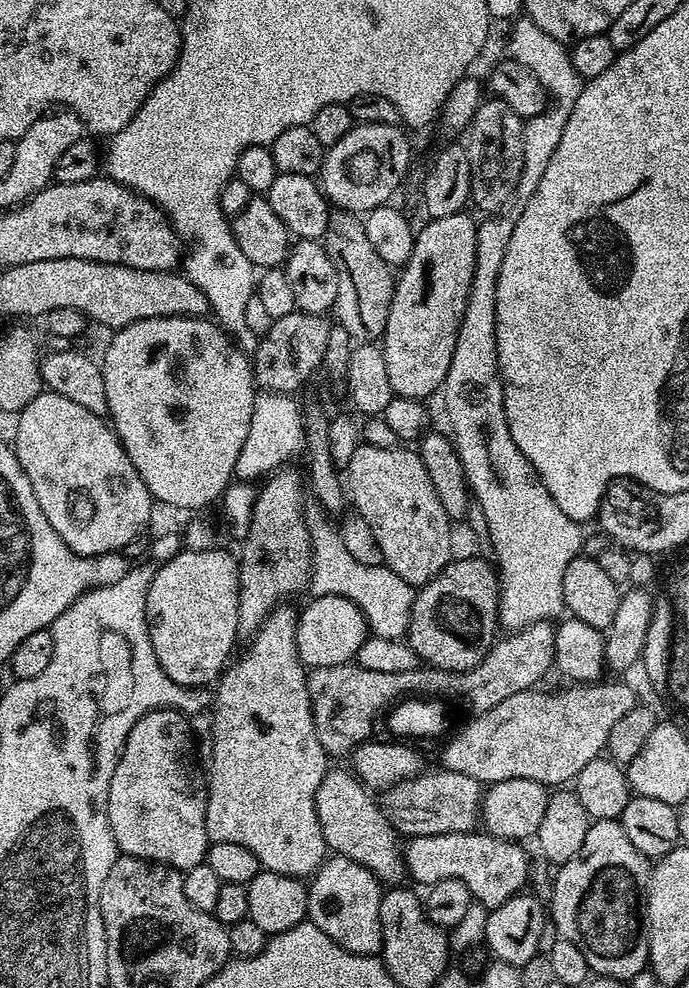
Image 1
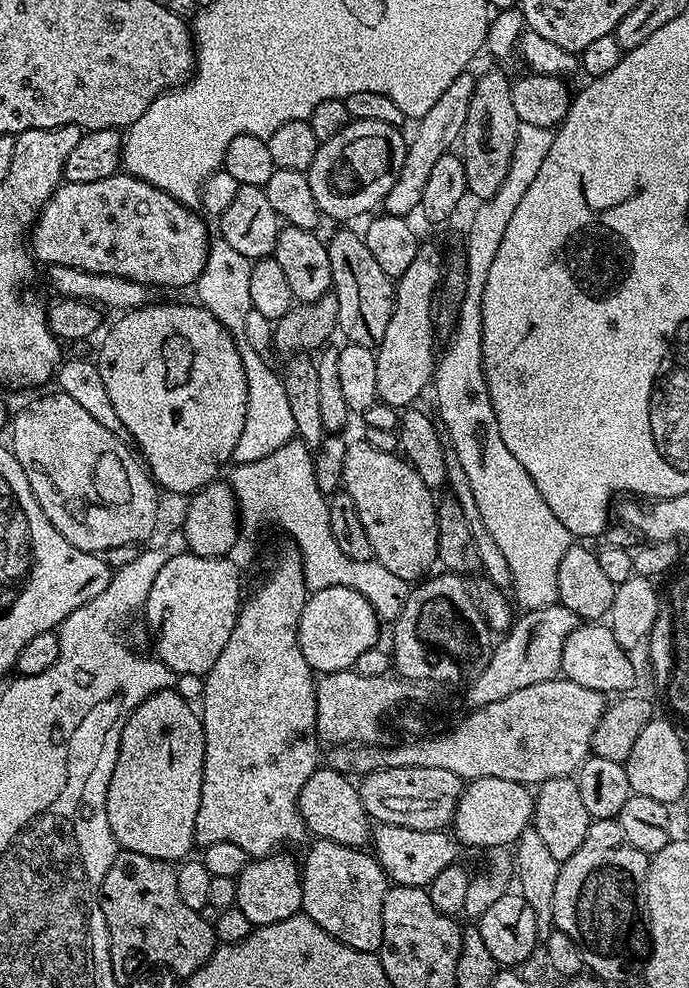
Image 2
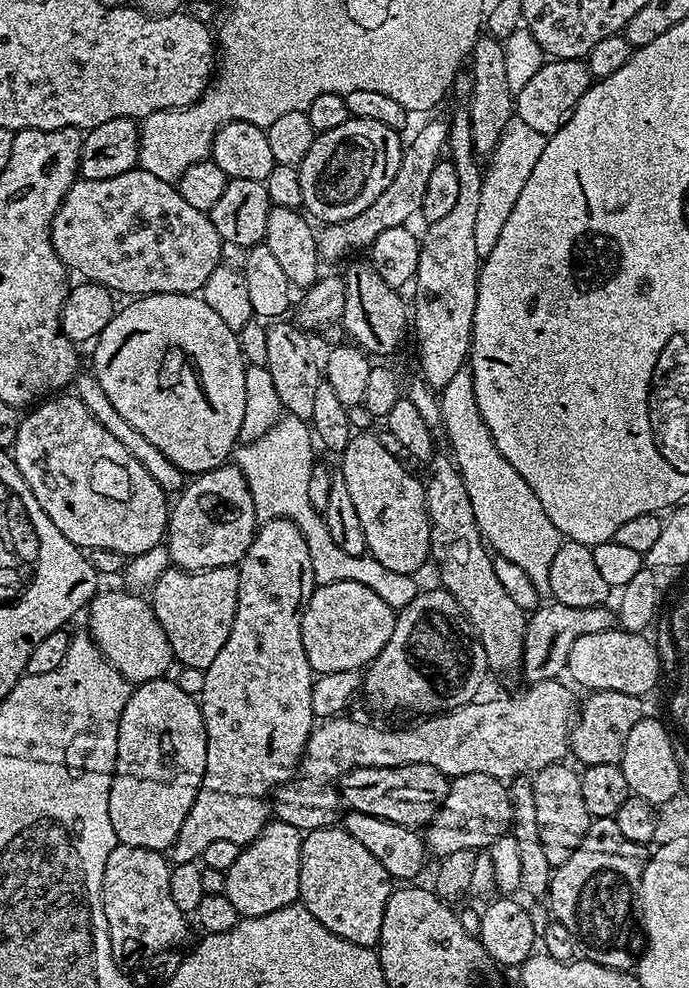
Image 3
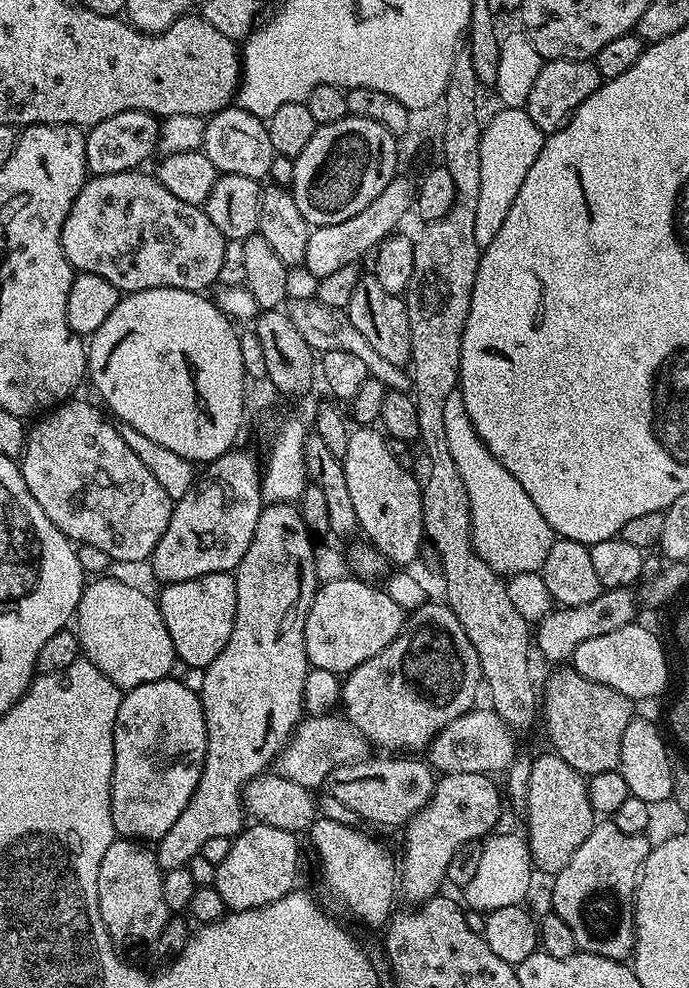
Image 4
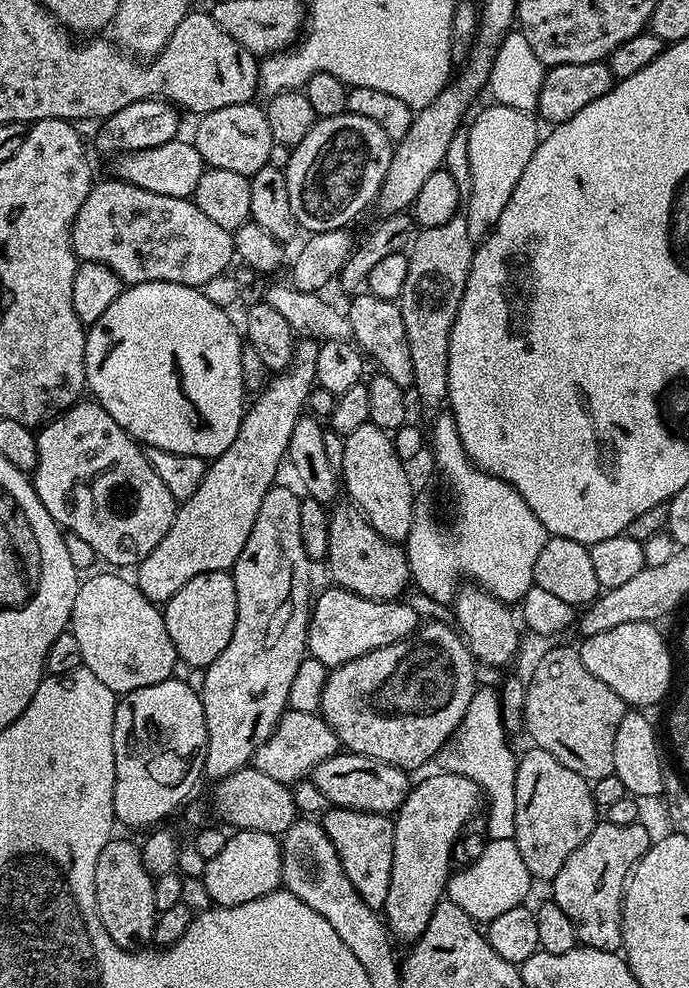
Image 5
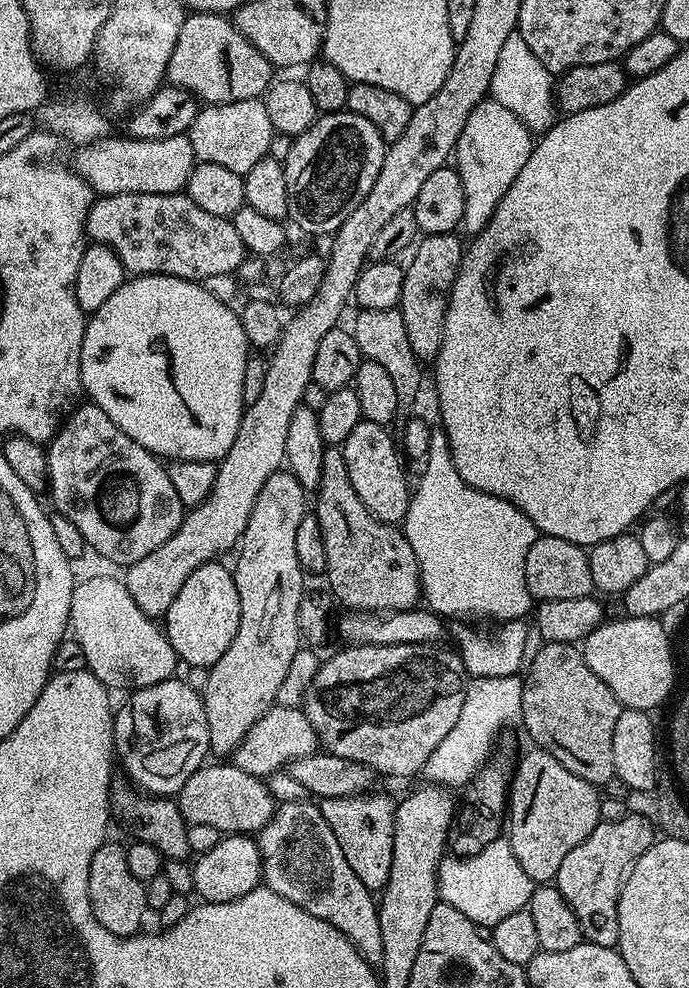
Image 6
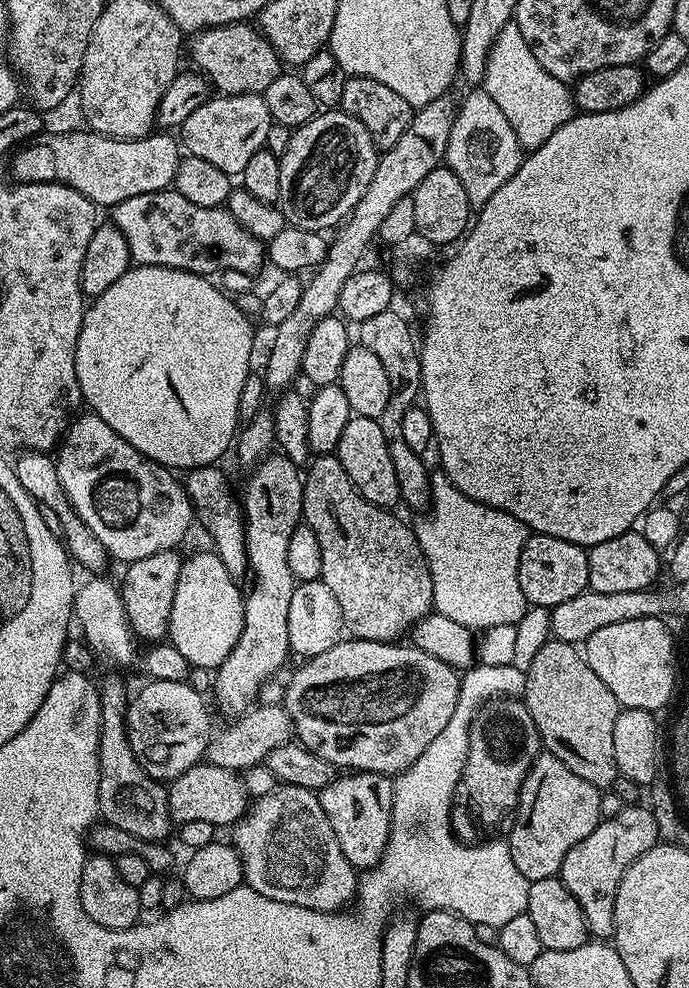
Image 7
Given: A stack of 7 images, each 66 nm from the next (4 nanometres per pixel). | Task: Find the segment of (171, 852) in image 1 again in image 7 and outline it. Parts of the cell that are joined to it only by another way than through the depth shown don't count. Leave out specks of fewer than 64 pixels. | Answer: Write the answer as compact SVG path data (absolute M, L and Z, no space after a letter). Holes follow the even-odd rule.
M153 679L140 693L131 697L128 706L128 737L134 750L134 758L150 774L161 782L177 780L190 766L205 759L208 742L214 727L208 721L208 708L204 700L189 685L180 681Z

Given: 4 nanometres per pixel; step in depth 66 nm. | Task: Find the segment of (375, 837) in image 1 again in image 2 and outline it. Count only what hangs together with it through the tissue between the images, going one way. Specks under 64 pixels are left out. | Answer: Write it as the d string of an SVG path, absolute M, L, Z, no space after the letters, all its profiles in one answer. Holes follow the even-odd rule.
M330 766L317 767L306 786L302 786L298 807L305 829L313 837L363 849L370 840L370 817L362 806L359 787L348 780L351 779L345 773L335 771Z

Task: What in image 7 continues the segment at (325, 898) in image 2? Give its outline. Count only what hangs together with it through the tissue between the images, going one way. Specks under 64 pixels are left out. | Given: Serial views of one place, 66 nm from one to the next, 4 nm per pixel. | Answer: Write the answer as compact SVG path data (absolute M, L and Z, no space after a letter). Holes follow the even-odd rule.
M353 772L337 775L318 795L322 810L326 810L326 818L330 818L330 830L334 830L334 838L338 838L338 846L342 846L342 854L346 854L346 862L350 862L357 870L376 867L379 860L384 859L384 851L392 829L392 785L389 777L377 772Z

